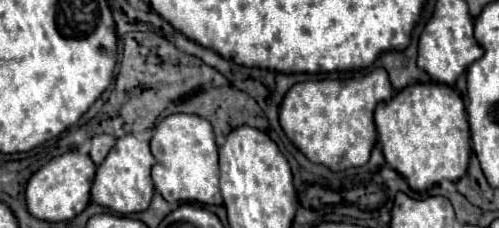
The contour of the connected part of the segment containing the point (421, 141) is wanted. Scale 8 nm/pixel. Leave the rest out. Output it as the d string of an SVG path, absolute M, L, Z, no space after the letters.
M415 83L399 91L391 101L383 101L375 109L375 125L379 133L379 143L385 155L385 161L391 169L403 175L413 191L427 191L429 187L441 183L443 179L459 181L469 165L471 143L469 143L469 123L461 97L443 83Z

